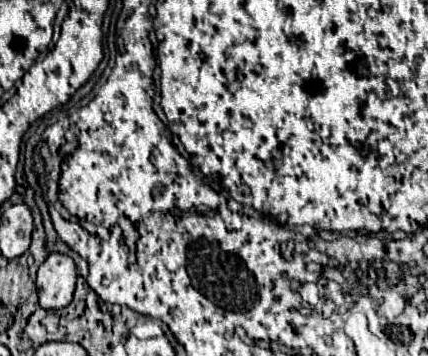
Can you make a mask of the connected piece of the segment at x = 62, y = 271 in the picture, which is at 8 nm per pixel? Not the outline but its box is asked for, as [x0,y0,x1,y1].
[36,253,76,311]

